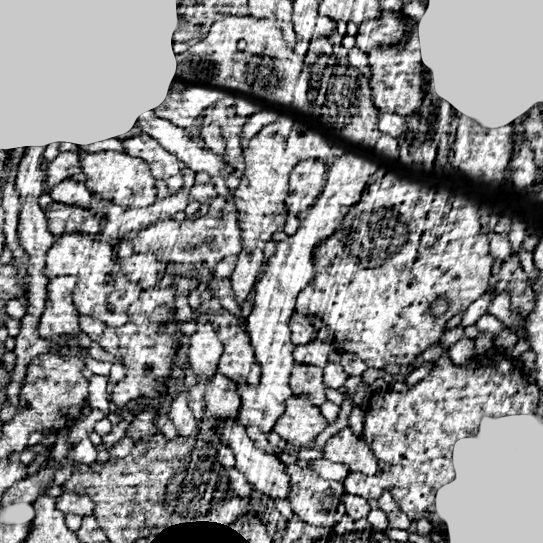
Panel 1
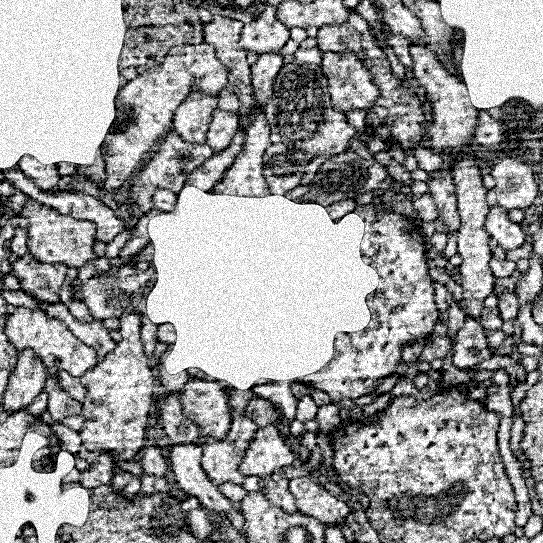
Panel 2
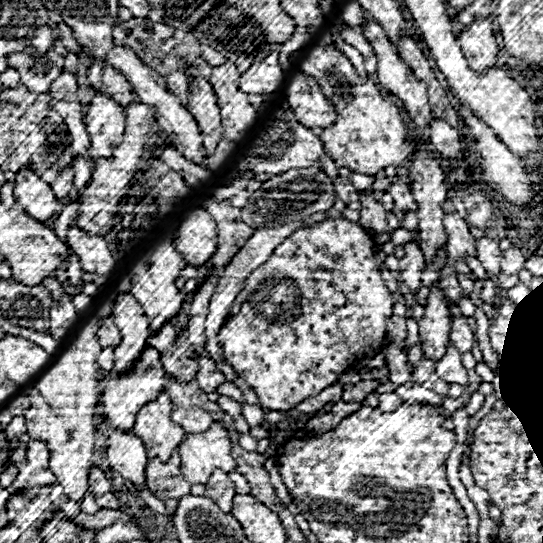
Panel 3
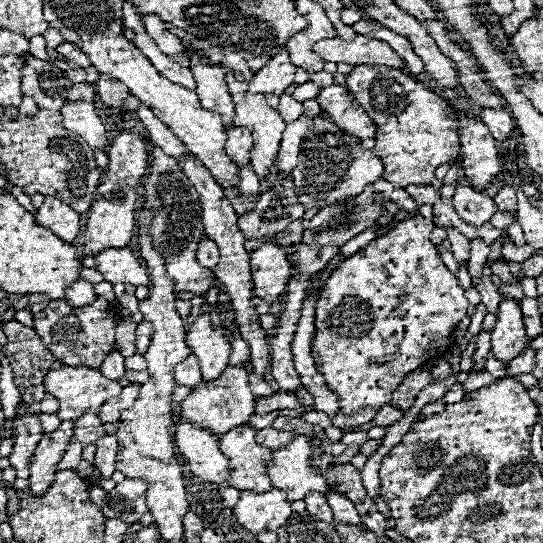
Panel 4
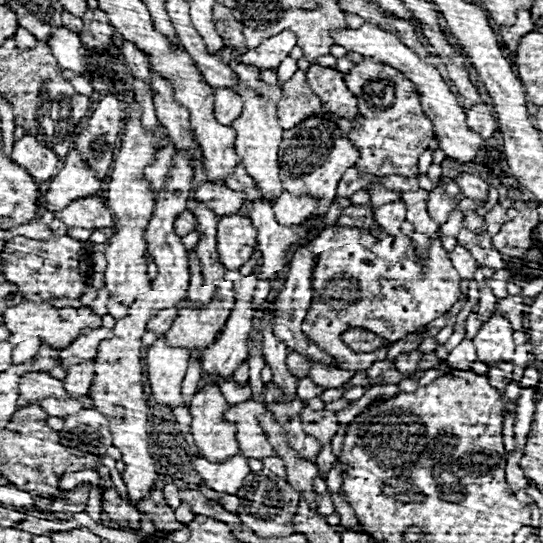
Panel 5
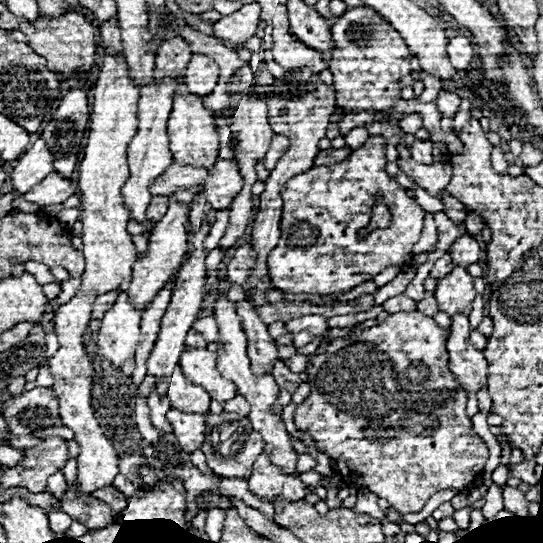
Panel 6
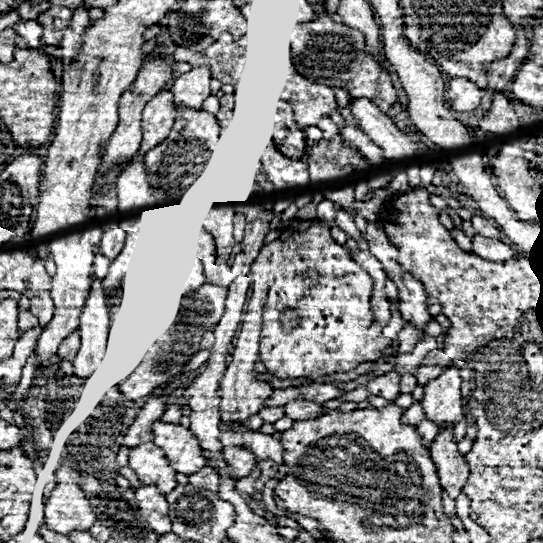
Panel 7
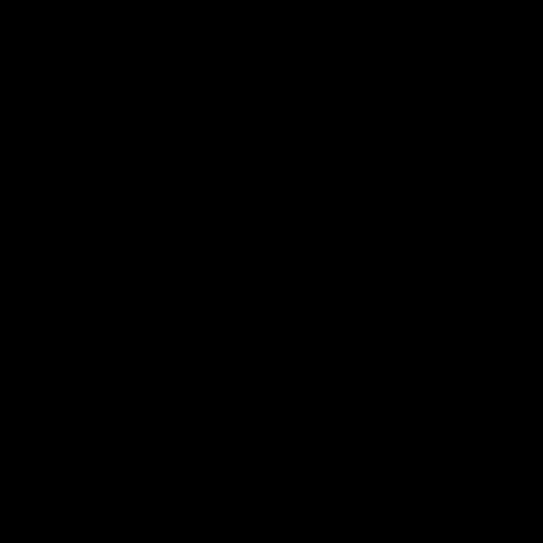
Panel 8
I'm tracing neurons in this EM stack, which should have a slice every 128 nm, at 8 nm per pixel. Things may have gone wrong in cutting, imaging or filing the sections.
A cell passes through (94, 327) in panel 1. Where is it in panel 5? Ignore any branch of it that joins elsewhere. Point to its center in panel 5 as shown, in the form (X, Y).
(77, 384)

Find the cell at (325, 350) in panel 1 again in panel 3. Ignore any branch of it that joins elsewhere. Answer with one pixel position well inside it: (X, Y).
(232, 408)

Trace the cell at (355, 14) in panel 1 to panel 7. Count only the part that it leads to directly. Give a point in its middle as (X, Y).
(394, 144)

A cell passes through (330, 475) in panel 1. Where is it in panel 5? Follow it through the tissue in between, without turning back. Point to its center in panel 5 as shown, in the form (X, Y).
(274, 464)

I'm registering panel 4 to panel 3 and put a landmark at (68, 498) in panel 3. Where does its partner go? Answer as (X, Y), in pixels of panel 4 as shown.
(163, 529)

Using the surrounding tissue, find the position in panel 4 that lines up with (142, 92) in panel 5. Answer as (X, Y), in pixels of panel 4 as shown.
(152, 142)

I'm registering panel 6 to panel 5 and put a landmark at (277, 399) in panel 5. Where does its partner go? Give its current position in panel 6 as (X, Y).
(240, 343)

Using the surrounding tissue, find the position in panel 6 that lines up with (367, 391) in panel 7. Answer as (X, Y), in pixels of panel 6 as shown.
(384, 305)

